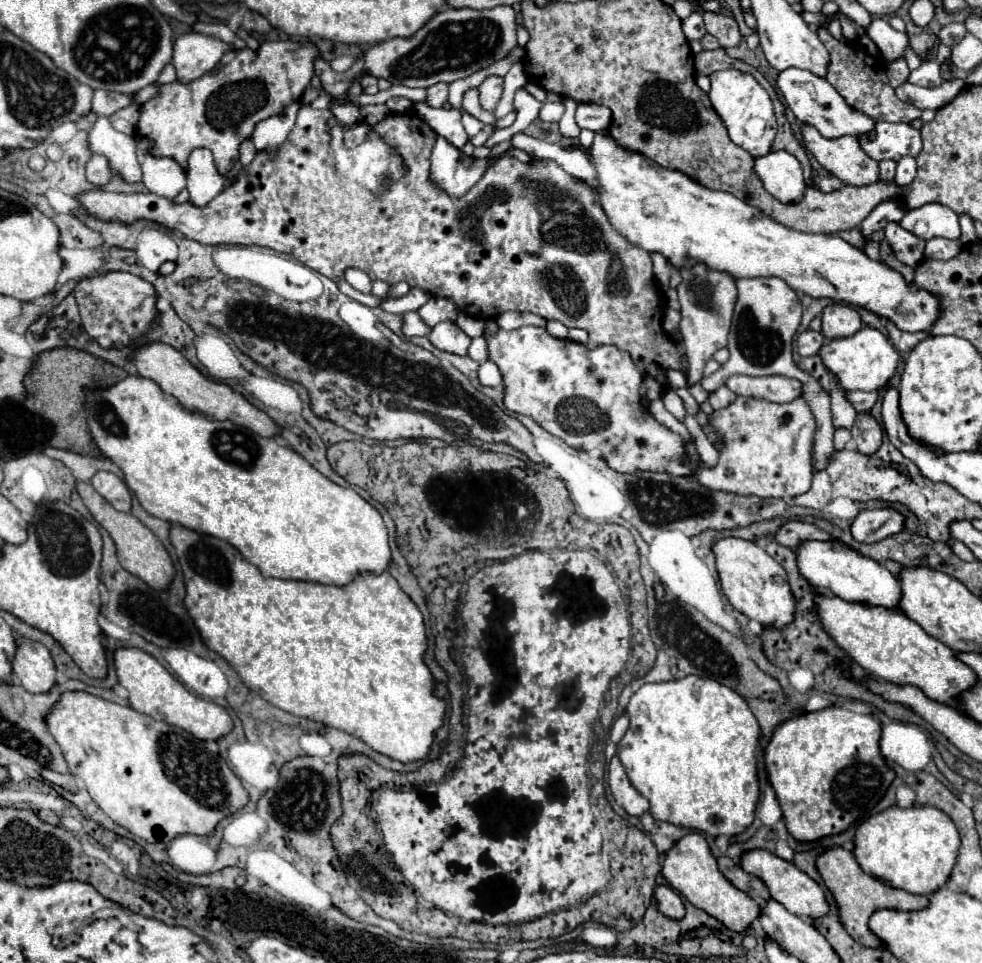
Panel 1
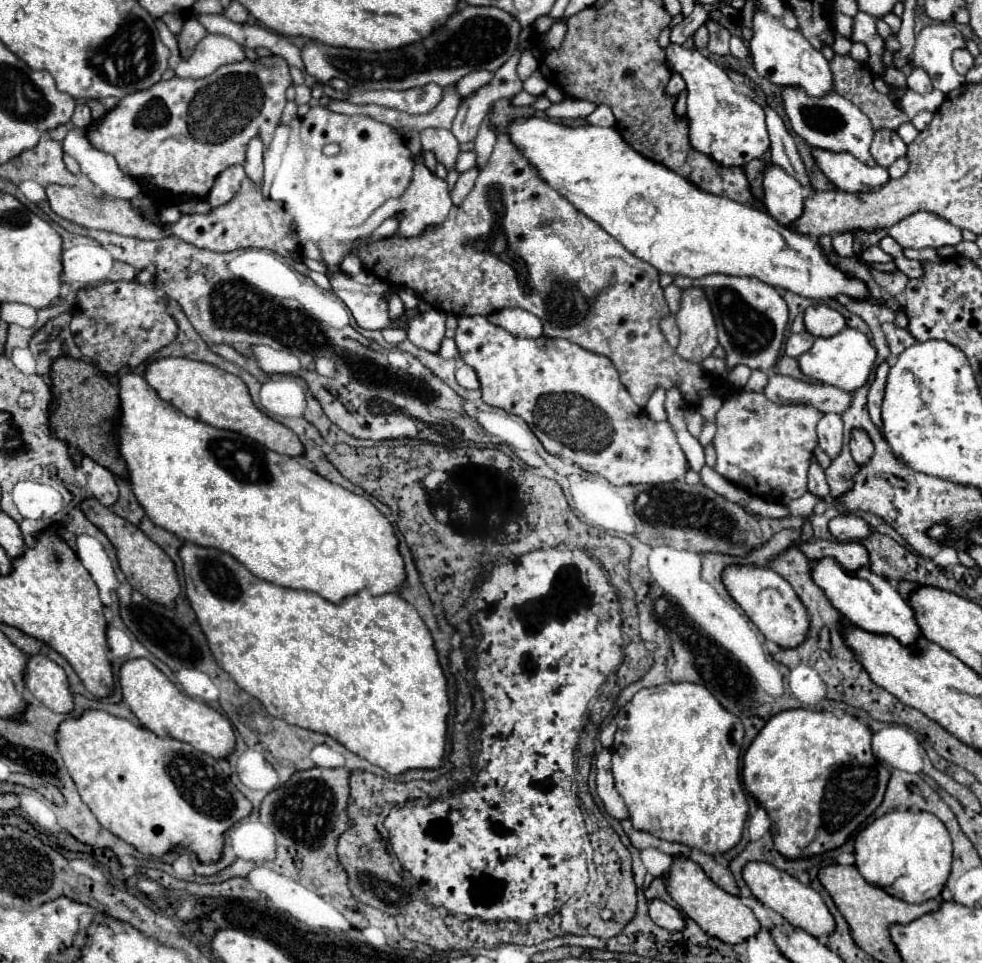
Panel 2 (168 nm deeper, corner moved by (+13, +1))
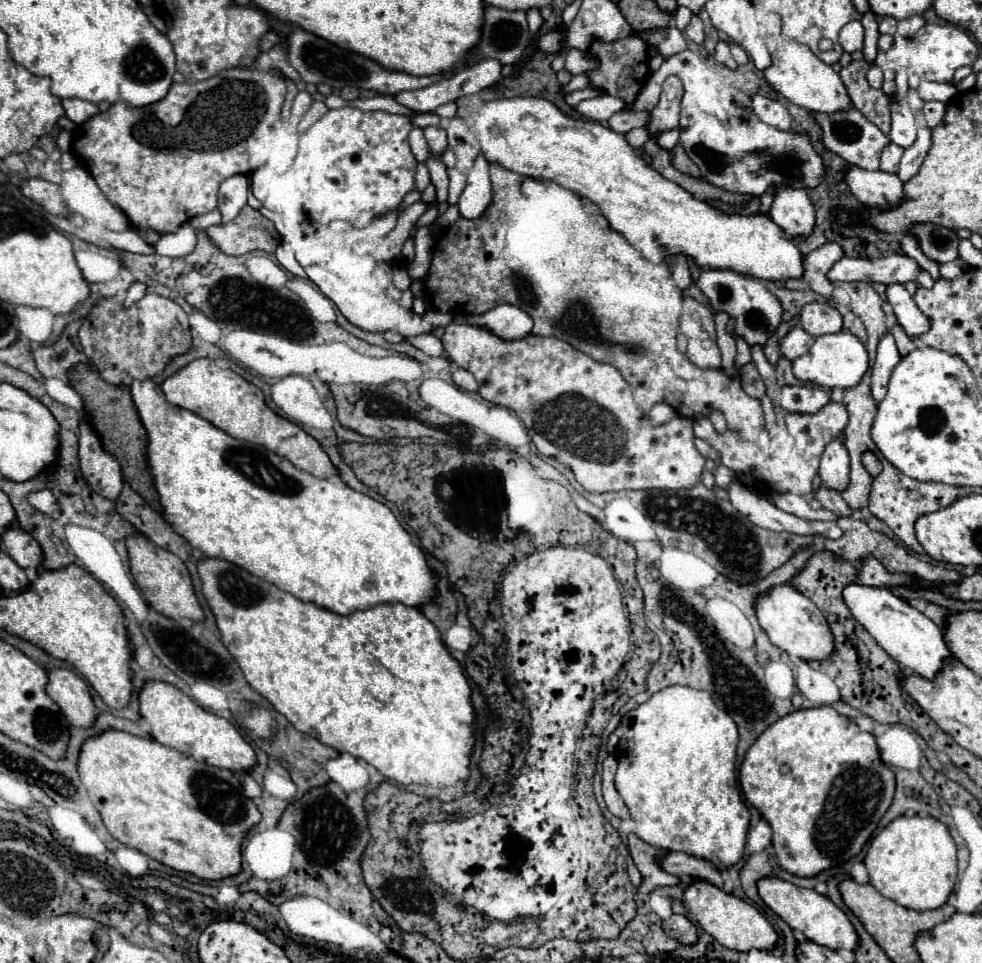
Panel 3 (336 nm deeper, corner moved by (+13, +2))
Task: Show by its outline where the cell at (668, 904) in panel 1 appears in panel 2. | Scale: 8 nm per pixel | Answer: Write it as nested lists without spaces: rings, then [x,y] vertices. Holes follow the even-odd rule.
[[[651,899],[649,901],[649,915],[659,927],[663,927],[667,931],[681,931],[685,927],[685,921],[683,921],[679,909],[667,905],[661,899]]]

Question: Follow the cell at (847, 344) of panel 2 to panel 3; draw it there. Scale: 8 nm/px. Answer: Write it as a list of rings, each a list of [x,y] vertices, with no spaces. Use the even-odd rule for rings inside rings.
[[[849,332],[825,334],[815,338],[811,350],[793,362],[793,374],[801,382],[811,382],[821,388],[853,388],[859,384],[861,376],[867,372],[869,358],[865,346]]]

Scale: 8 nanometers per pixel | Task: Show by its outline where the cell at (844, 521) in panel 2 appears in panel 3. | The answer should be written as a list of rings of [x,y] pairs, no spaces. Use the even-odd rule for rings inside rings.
[[[733,482],[729,488],[731,504],[745,514],[753,524],[773,530],[773,532],[791,532],[799,536],[825,536],[825,538],[839,538],[843,532],[835,522],[809,522],[801,520],[793,514],[787,514],[779,510],[775,504],[771,504],[767,498],[757,496],[743,488],[739,482]]]

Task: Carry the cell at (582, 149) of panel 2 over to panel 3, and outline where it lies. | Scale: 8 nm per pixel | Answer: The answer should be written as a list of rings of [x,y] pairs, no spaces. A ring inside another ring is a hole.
[[[501,98],[483,102],[477,110],[473,110],[465,122],[475,132],[483,156],[489,164],[499,164],[505,170],[511,170],[521,176],[551,180],[561,184],[563,188],[587,196],[591,202],[599,204],[611,228],[627,238],[627,242],[641,252],[653,264],[665,260],[667,254],[677,256],[685,254],[695,260],[695,264],[703,268],[721,268],[733,270],[739,274],[749,274],[759,280],[785,280],[785,278],[801,278],[801,254],[797,246],[783,238],[783,230],[769,218],[755,216],[727,216],[713,210],[709,204],[693,198],[681,186],[663,178],[651,166],[647,166],[641,156],[627,144],[625,136],[601,126],[593,120],[577,120],[565,116],[553,102],[545,98]]]

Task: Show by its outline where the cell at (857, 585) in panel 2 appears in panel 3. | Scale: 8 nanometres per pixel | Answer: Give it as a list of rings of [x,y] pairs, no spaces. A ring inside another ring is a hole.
[[[849,584],[843,590],[843,598],[855,616],[855,620],[865,626],[865,630],[879,642],[879,646],[899,662],[899,666],[909,672],[933,680],[947,660],[953,660],[949,646],[945,644],[943,630],[933,624],[925,614],[899,600],[887,588],[871,588],[861,584]]]

